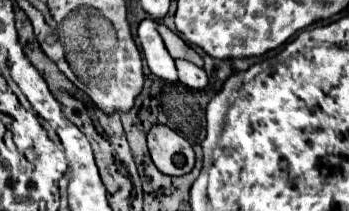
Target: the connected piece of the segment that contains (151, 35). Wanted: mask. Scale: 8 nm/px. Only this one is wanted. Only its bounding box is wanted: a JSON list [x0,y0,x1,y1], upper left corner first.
[137,18,179,84]

